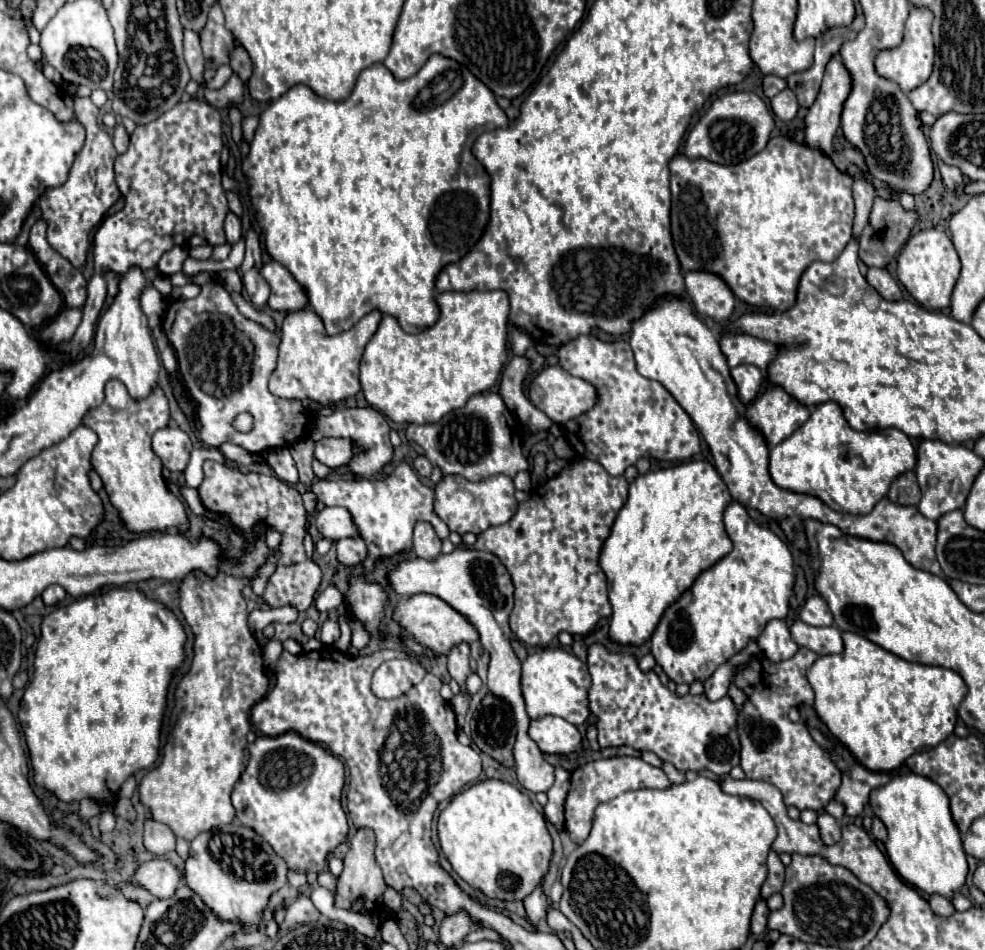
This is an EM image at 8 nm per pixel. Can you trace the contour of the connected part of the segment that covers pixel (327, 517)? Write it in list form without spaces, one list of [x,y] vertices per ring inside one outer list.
[[[333,506],[333,508],[325,508],[319,512],[315,526],[319,530],[319,534],[327,540],[339,540],[339,538],[357,538],[357,528],[351,520],[351,514],[341,508],[341,506]]]

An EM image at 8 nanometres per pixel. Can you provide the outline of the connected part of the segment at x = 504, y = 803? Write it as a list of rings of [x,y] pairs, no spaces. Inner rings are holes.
[[[501,780],[479,782],[449,802],[439,816],[439,844],[453,870],[471,888],[503,902],[525,900],[543,882],[553,856],[553,838],[547,830],[543,814],[533,806],[529,796]]]

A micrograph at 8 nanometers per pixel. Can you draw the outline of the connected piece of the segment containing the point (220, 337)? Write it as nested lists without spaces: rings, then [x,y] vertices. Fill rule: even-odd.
[[[219,282],[203,284],[197,298],[185,300],[185,308],[169,308],[163,330],[175,348],[179,374],[197,402],[201,420],[199,438],[203,444],[219,446],[231,442],[251,454],[259,454],[271,448],[291,446],[309,436],[307,426],[311,418],[301,402],[279,400],[267,390],[267,380],[275,370],[279,334],[245,318]],[[241,412],[253,416],[251,432],[239,432],[233,426],[235,416]]]

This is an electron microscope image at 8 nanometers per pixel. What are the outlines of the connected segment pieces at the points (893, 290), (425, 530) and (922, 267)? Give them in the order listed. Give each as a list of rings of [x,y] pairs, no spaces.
[[[869,268],[867,282],[885,298],[885,300],[901,300],[901,288],[887,268]]]
[[[419,522],[415,526],[413,552],[425,560],[435,560],[441,554],[441,540],[435,536],[433,528],[427,522]]]
[[[927,228],[915,232],[897,256],[897,278],[911,292],[911,296],[923,308],[929,310],[939,310],[949,306],[953,286],[959,278],[959,268],[961,264],[955,246],[951,244],[951,238],[939,228]]]

